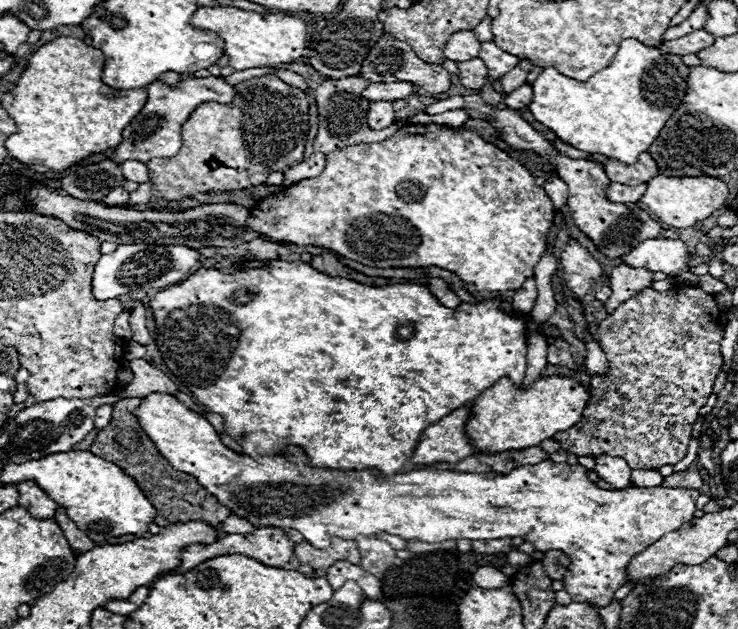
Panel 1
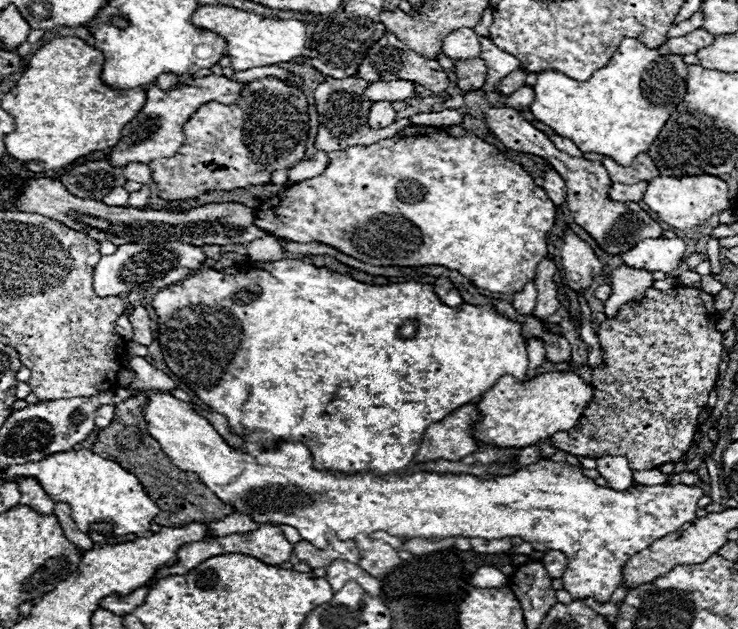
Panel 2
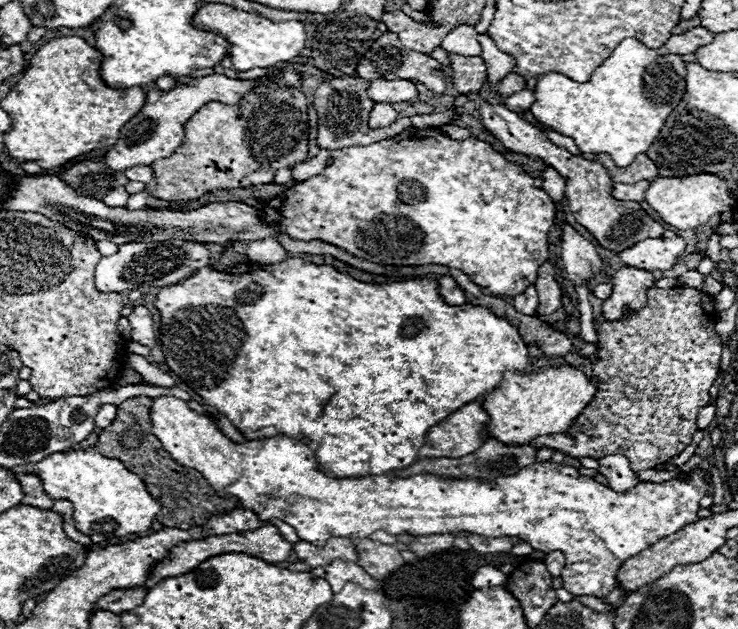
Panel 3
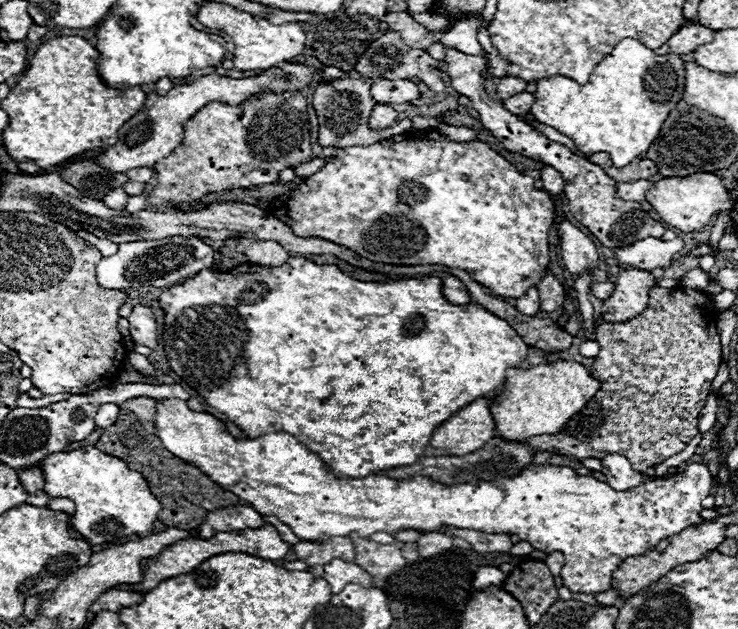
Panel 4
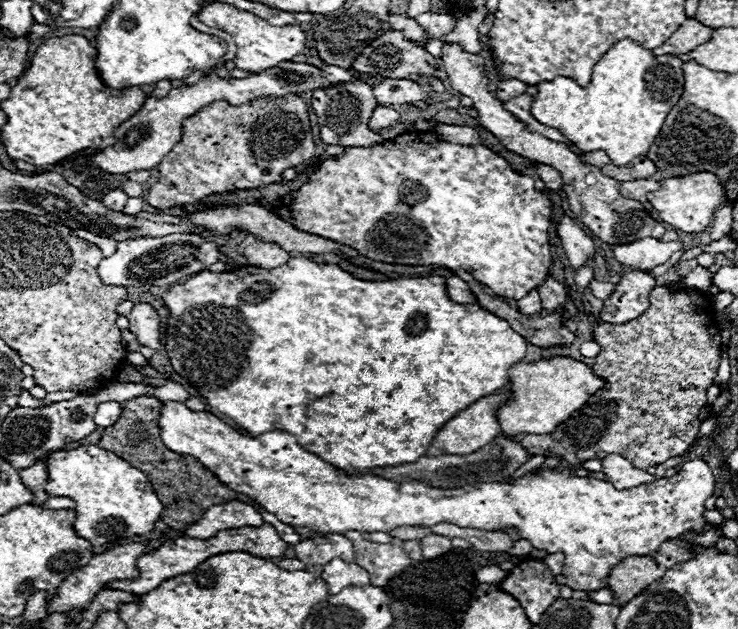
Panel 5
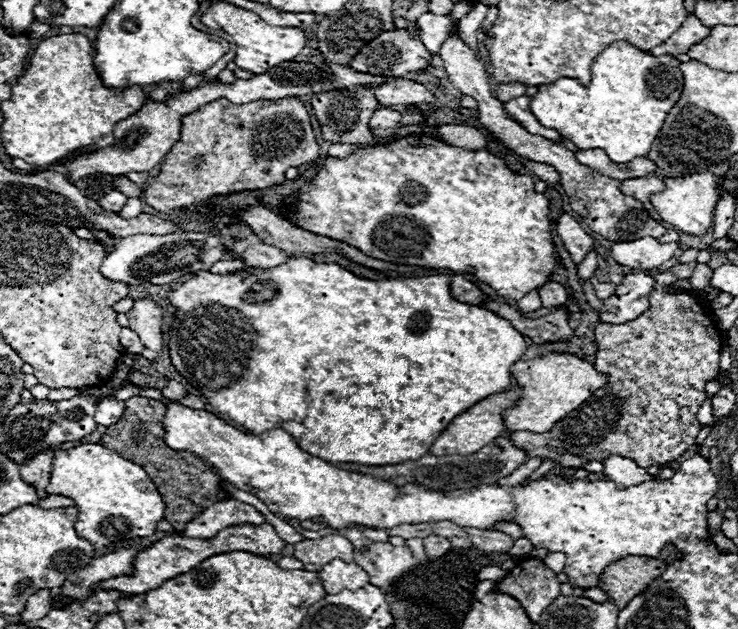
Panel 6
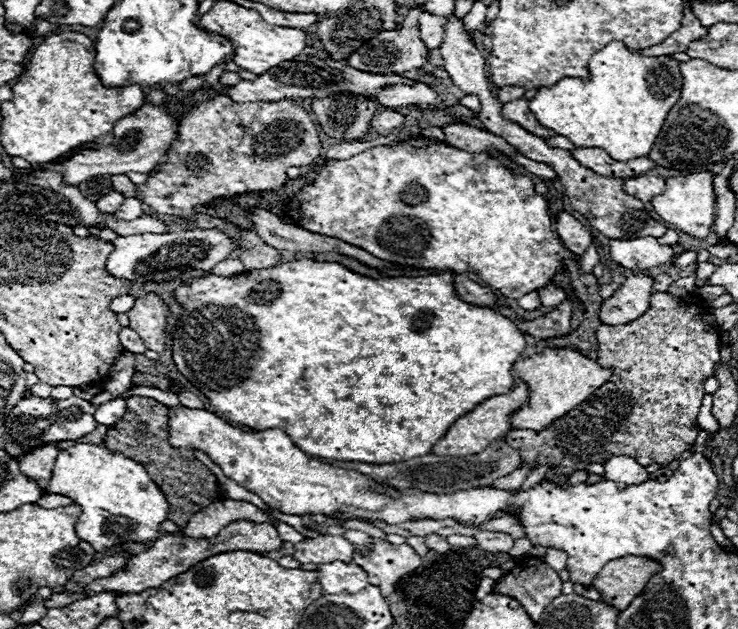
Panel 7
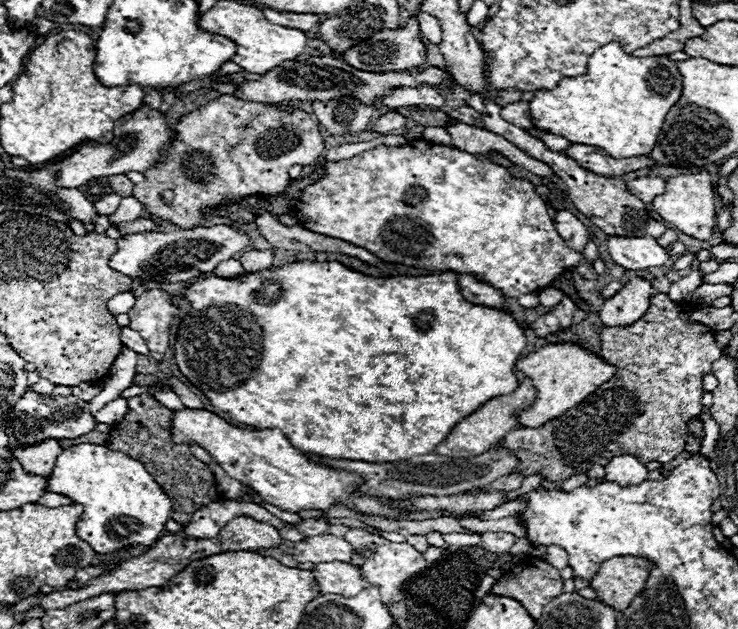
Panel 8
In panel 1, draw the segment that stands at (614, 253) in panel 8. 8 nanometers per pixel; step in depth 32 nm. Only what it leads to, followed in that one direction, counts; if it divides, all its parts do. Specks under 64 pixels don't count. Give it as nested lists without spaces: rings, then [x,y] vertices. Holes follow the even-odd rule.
[[[652,238],[640,242],[622,260],[634,268],[646,268],[650,272],[672,274],[688,266],[688,248],[680,238]]]

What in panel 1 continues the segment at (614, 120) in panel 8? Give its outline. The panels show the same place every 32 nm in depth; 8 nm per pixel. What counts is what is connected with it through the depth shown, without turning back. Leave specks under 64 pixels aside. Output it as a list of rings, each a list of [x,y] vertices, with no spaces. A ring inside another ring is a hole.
[[[628,38],[620,44],[612,62],[604,70],[598,70],[596,74],[592,74],[586,82],[568,78],[552,68],[542,70],[536,82],[532,84],[534,96],[530,102],[530,112],[538,122],[548,126],[558,138],[562,138],[564,142],[570,142],[574,148],[588,154],[602,154],[630,166],[636,162],[638,154],[648,152],[650,144],[658,138],[666,120],[672,116],[672,112],[686,96],[688,72],[690,70],[680,56],[660,54],[658,48],[648,48],[634,38]]]

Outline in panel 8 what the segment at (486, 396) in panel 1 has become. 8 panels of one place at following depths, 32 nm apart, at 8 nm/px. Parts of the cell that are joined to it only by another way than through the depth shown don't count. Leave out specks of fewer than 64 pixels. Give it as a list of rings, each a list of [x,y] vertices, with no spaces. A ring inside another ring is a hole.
[[[562,342],[562,344],[548,344],[540,350],[532,352],[530,356],[516,362],[516,368],[534,380],[538,390],[538,400],[518,418],[522,426],[536,428],[544,422],[560,416],[562,412],[574,408],[582,402],[588,394],[592,394],[598,386],[608,382],[616,374],[616,366],[606,364],[598,354],[592,354],[582,344],[576,342]]]

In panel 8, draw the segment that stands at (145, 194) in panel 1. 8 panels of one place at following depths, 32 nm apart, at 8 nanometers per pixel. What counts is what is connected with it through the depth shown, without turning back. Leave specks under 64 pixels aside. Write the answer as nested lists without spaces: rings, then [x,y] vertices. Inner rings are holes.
[[[128,196],[128,198],[122,198],[118,210],[110,216],[110,220],[116,224],[116,222],[130,222],[130,220],[136,220],[140,218],[144,212],[144,206],[134,198],[134,196]]]

